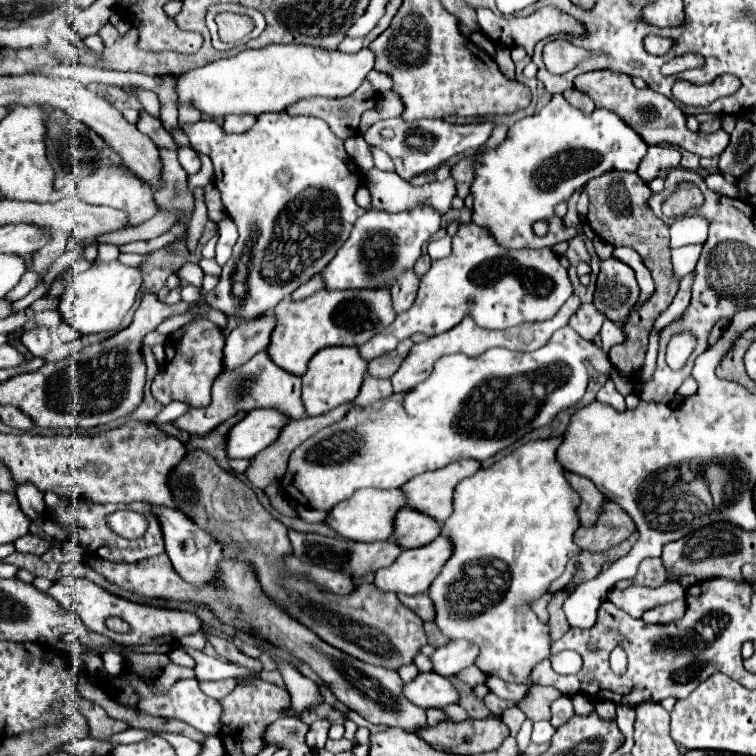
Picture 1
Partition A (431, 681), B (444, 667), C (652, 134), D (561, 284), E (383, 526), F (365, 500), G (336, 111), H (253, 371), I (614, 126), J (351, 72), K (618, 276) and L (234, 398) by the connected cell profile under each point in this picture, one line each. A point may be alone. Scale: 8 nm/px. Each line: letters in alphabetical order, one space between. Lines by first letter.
A
B
C
D
E F
G
H L
I
J
K

